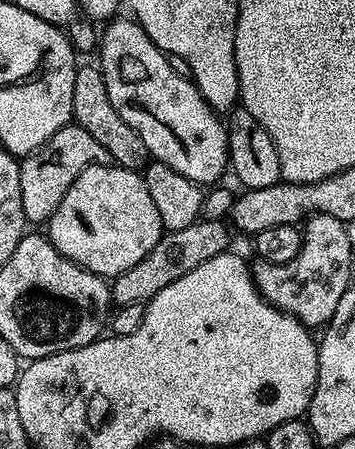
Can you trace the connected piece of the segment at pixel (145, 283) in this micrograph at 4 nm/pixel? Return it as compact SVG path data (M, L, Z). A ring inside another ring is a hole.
M200 218L197 223L186 226L185 229L164 232L157 245L137 265L112 280L112 302L116 306L146 304L161 289L165 289L167 285L177 281L177 278L195 269L197 265L210 257L224 254L230 248L228 247L231 241L230 234L232 235L232 232L226 220L209 221L205 218Z

